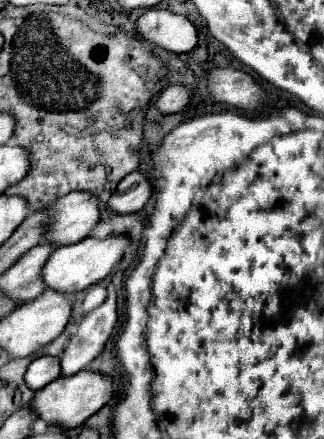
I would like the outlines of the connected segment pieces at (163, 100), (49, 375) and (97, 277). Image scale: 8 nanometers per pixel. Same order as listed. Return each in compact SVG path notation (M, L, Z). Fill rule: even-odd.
M169 86L161 92L161 96L155 100L155 108L163 114L175 114L181 112L189 102L189 90L185 86Z
M41 356L41 358L35 358L27 372L25 372L25 384L31 388L31 390L41 390L45 388L53 378L59 378L61 376L61 368L59 368L59 358L53 358L53 356Z
M107 236L105 240L85 238L77 244L61 246L49 256L49 260L45 262L45 266L41 270L43 284L45 284L45 288L61 292L65 296L87 290L89 286L99 284L113 270L113 266L121 260L127 246L129 246L129 240L125 236Z

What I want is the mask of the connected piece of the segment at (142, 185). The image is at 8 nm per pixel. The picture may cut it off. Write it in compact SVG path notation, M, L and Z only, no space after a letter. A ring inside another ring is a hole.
M135 170L119 182L117 190L107 202L107 210L113 214L141 212L147 200L151 198L151 192L151 182L139 170Z

